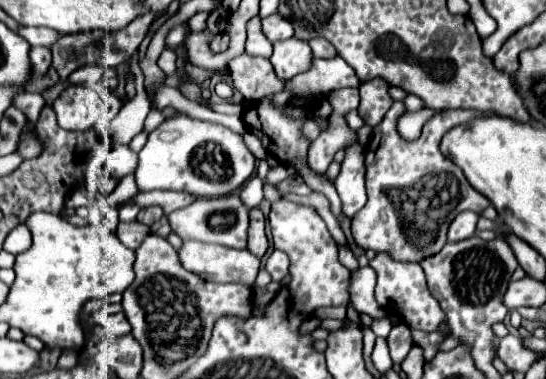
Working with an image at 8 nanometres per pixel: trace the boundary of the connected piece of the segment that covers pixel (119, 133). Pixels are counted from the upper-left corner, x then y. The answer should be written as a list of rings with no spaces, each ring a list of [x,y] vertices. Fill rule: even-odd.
[[[139,75],[135,79],[136,94],[121,108],[117,118],[111,122],[111,140],[119,144],[129,144],[129,140],[143,130],[145,116],[151,110],[149,96],[144,90],[143,78]]]

